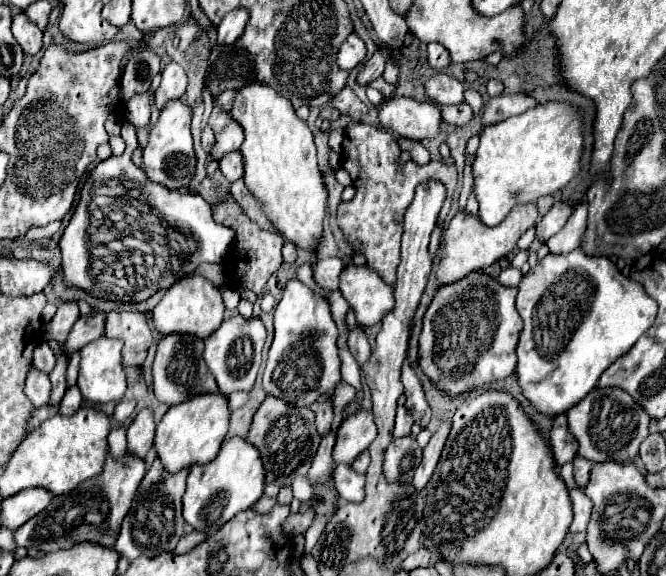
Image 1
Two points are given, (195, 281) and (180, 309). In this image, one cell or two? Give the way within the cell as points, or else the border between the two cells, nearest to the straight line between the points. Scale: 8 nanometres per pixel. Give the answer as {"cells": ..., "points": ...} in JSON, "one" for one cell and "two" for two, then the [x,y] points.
{"cells":"one","points":[[185,294]]}

